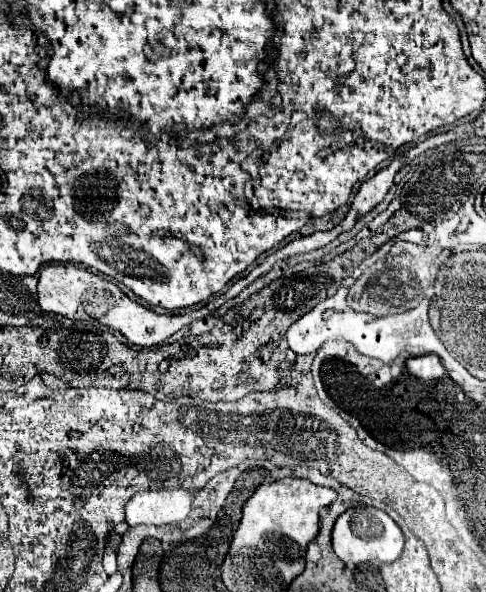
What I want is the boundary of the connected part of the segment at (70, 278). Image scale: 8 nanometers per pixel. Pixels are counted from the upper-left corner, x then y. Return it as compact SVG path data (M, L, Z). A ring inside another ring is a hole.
M47 265L37 283L39 291L39 307L45 313L57 313L73 321L81 319L95 319L109 329L119 331L129 343L139 347L157 347L167 337L171 337L181 327L189 325L193 319L204 318L210 314L207 306L193 311L193 313L179 313L179 315L159 315L137 301L129 299L113 281L107 281L103 275L97 275L87 269L79 269L75 265Z

